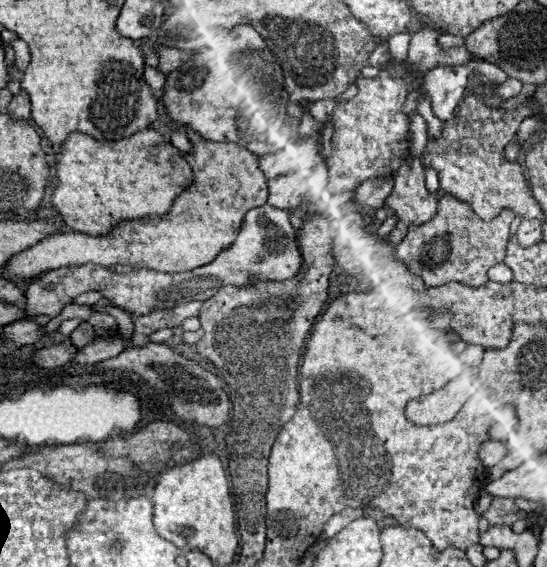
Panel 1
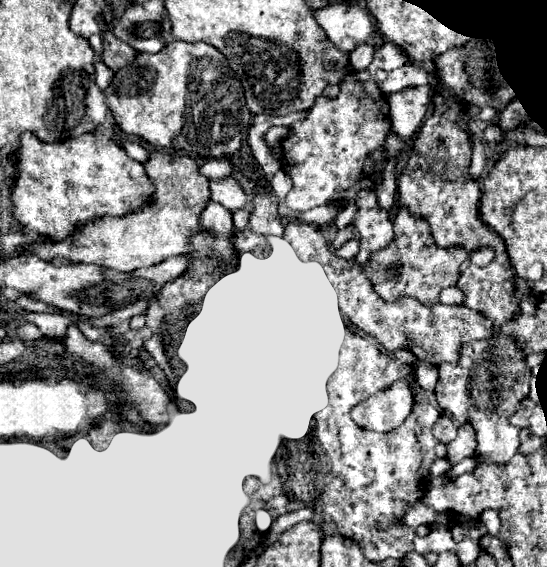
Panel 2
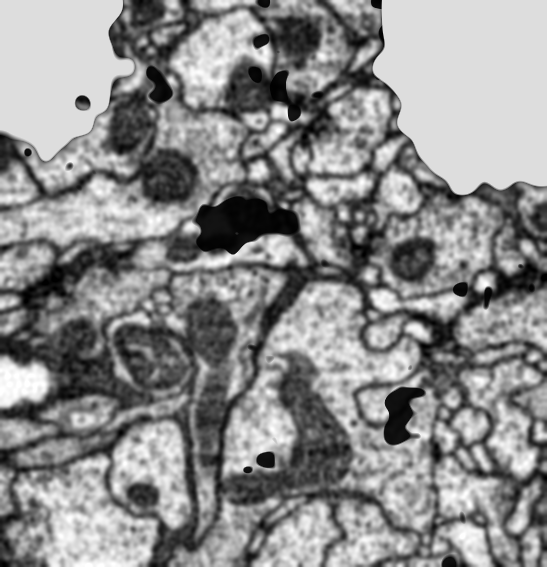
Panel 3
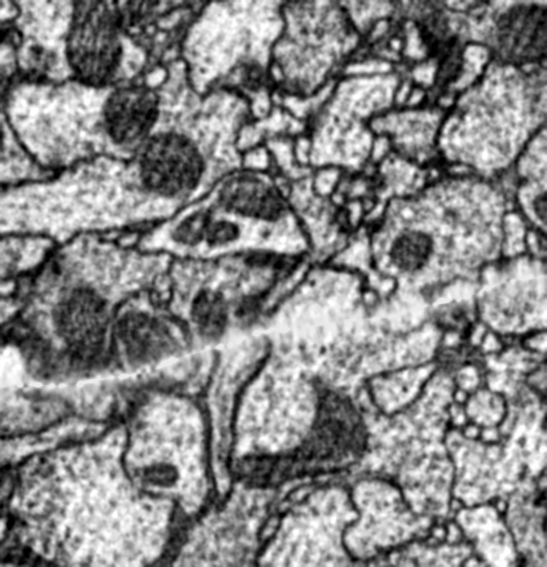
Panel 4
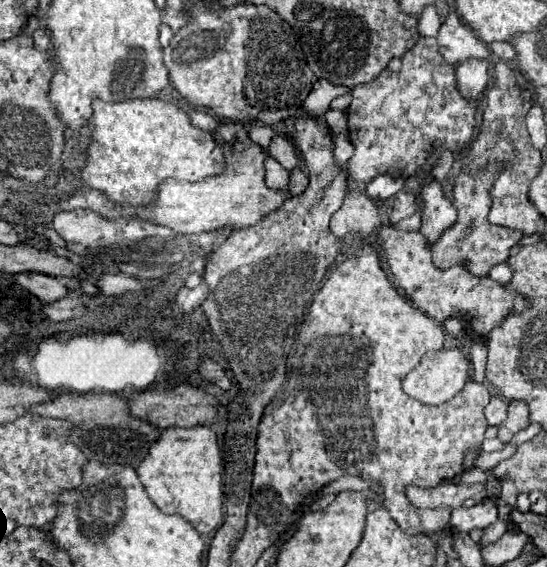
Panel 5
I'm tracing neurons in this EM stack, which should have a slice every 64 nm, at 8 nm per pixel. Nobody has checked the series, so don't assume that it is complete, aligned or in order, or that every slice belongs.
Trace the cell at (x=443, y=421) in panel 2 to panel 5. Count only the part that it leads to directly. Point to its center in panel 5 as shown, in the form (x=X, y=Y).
(x=496, y=412)

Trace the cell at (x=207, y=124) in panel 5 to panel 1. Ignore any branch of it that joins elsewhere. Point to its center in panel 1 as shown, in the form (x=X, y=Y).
(x=179, y=138)

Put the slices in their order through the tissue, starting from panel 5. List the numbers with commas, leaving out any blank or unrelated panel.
5, 2, 1, 3, 4

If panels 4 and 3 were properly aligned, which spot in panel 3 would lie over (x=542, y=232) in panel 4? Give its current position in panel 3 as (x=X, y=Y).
(x=539, y=244)

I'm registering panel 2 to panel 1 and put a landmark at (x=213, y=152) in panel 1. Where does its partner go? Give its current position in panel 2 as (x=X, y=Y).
(x=162, y=153)

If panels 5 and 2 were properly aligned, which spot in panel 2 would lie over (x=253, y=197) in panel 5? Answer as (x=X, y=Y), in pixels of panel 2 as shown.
(x=195, y=233)

